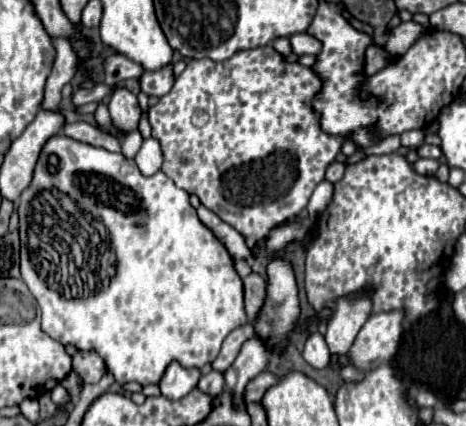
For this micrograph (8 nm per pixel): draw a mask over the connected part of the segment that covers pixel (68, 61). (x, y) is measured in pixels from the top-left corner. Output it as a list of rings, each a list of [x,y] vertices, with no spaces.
[[[53,39],[53,45],[57,49],[57,59],[51,75],[47,77],[45,97],[41,103],[41,109],[49,109],[49,111],[55,111],[59,107],[63,85],[67,85],[77,73],[77,55],[71,49],[71,43],[67,39]]]

